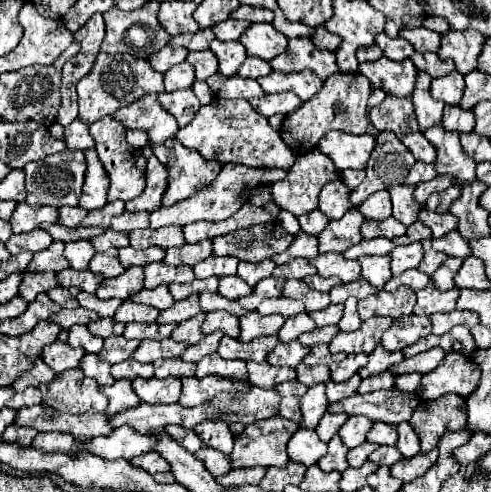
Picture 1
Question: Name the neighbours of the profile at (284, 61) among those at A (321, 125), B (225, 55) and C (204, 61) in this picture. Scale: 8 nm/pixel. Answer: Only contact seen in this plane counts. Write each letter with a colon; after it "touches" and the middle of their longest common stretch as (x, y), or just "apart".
A: touches (331, 73)
B: apart
C: apart

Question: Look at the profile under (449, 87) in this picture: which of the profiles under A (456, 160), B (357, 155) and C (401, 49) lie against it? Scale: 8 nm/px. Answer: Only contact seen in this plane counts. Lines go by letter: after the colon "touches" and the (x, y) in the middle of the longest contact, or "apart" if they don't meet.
A: apart
B: apart
C: apart

